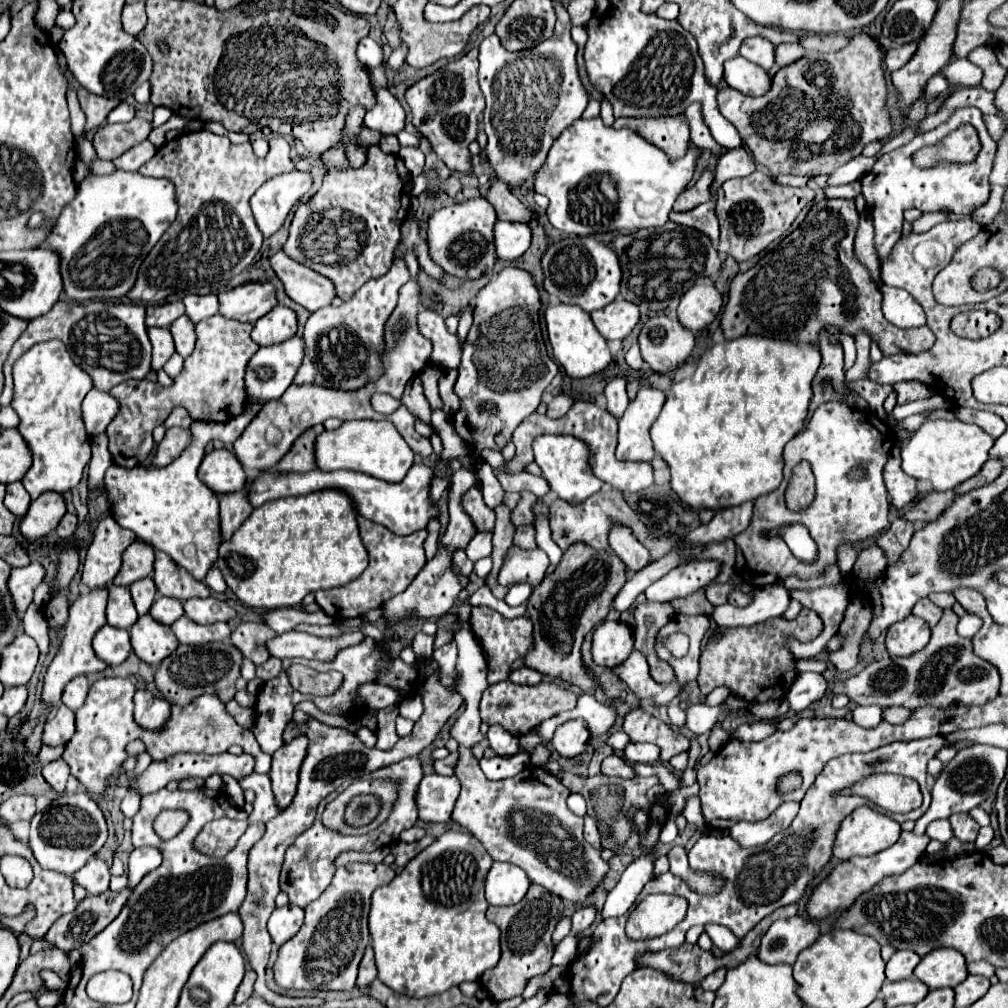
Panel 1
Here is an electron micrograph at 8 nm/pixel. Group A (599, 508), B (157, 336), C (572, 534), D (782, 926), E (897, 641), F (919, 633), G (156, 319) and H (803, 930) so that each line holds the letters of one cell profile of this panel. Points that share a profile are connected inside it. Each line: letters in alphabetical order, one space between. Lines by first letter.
A C
B
D H
E F
G

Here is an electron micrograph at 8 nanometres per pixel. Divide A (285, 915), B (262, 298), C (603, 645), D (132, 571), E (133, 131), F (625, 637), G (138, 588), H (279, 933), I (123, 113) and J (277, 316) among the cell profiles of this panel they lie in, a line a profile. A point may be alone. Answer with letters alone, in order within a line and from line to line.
A H
B
C F
D
E
G
I
J

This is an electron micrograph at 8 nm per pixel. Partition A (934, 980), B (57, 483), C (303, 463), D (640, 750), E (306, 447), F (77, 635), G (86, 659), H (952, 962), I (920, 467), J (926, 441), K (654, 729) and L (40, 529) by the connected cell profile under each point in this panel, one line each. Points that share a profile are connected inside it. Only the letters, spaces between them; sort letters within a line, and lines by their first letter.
A H
B
C E
D
F G
I J
K
L

